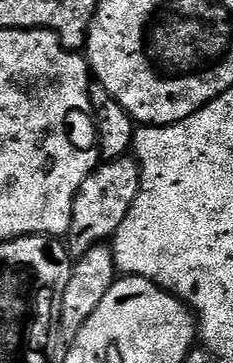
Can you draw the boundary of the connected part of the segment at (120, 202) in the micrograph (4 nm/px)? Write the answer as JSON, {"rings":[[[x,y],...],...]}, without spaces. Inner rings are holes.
{"rings":[[[133,156],[112,158],[103,161],[98,169],[88,176],[88,180],[84,180],[80,192],[76,192],[72,208],[72,224],[68,235],[68,249],[71,255],[80,256],[113,239],[120,224],[124,224],[124,216],[128,216],[136,200],[141,171],[137,158]]]}

